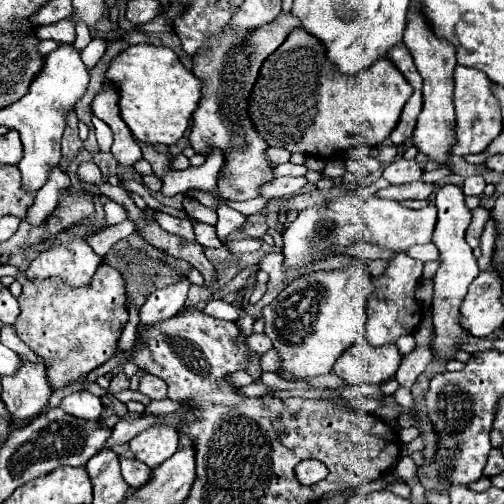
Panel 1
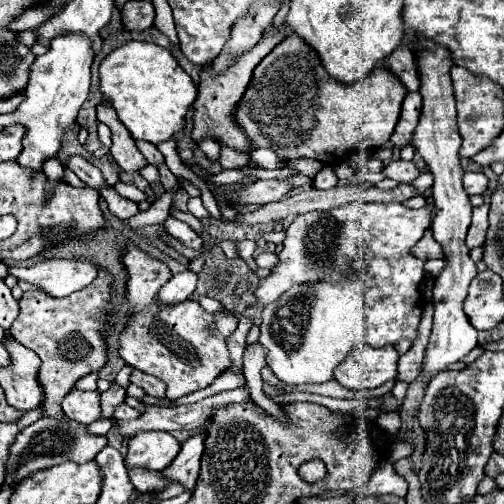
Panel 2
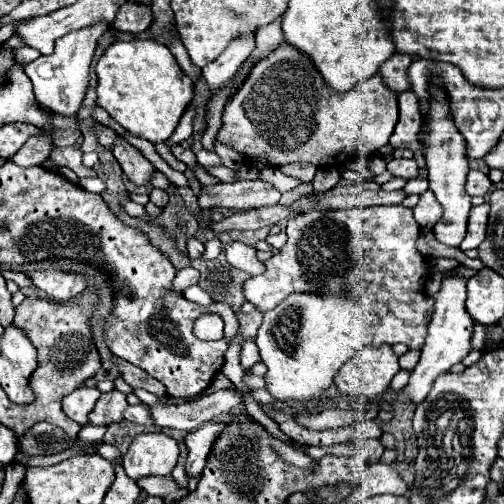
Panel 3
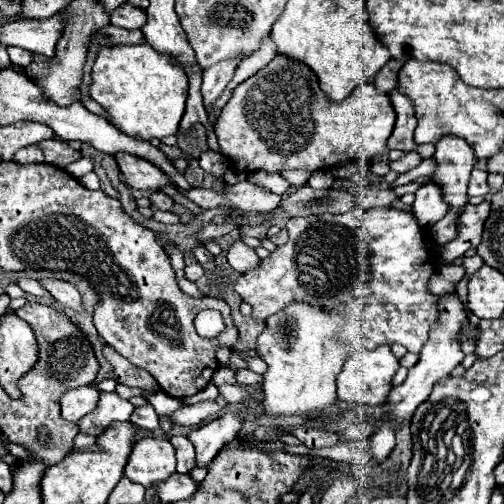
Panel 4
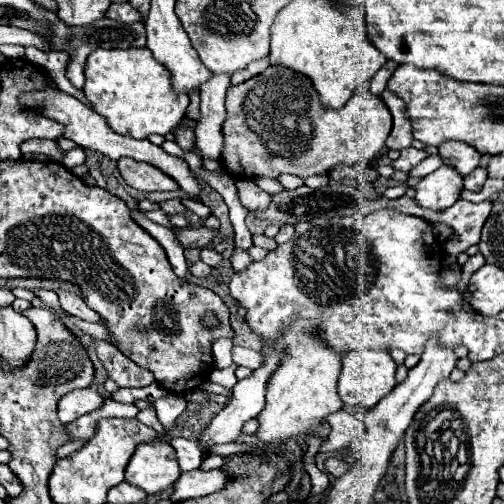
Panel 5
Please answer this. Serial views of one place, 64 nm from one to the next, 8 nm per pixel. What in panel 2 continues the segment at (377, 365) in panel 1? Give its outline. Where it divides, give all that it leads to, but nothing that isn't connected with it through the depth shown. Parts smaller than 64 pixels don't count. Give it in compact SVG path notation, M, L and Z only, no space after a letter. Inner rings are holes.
M360 342L346 360L334 368L334 378L350 390L372 390L396 378L398 358L394 346L372 348Z

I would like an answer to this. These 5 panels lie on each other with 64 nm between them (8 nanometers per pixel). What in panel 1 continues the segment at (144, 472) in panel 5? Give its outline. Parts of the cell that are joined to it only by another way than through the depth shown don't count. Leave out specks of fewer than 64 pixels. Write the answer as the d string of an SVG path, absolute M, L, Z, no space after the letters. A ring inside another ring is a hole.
M156 424L130 440L134 456L150 468L160 466L178 450L178 430L170 424Z

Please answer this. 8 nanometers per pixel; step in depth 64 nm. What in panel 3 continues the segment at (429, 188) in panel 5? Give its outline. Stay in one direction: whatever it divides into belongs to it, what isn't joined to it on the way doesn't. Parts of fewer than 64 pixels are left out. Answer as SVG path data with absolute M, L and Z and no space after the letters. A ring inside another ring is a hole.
M426 190L426 192L420 196L418 206L414 208L414 216L416 216L416 220L420 222L420 226L426 228L426 230L432 230L432 226L436 224L436 220L440 220L442 210L440 210L440 204L438 204L436 196L434 196L430 190Z

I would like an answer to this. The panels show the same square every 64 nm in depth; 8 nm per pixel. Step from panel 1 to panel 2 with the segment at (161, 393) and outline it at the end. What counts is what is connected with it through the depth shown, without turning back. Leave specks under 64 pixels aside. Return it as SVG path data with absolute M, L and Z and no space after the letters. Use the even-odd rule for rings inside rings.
M134 370L132 378L130 378L136 386L140 386L148 396L156 396L156 398L164 398L166 390L164 390L164 382L156 376L150 376L146 372L140 372L140 370Z

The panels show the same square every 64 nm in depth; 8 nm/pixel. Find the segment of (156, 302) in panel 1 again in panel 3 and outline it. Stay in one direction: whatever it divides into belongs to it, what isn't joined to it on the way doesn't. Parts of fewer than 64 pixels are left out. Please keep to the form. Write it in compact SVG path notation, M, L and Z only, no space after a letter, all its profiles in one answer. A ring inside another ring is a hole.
M182 268L176 272L174 280L172 280L172 288L174 290L186 290L188 286L192 284L198 284L198 278L200 278L200 272L196 268Z

